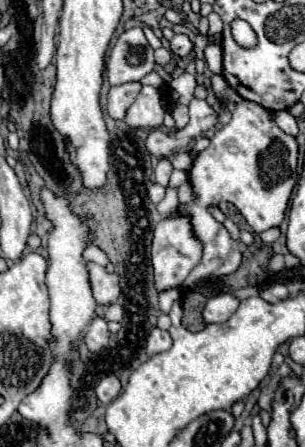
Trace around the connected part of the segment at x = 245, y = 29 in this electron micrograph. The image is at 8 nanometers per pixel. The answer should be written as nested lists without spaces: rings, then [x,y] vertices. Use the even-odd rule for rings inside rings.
[[[235,18],[231,22],[231,34],[233,34],[233,40],[241,48],[253,48],[257,44],[257,36],[253,34],[253,28],[245,20],[241,20],[241,18]]]

